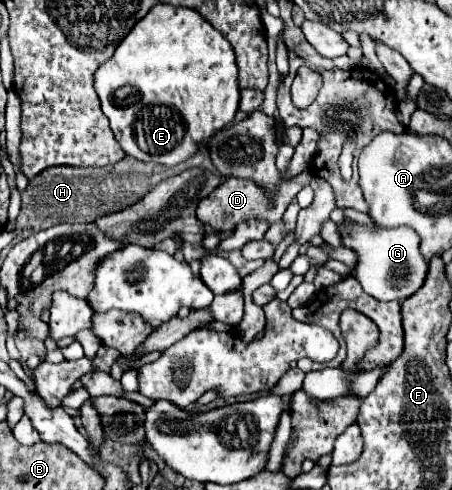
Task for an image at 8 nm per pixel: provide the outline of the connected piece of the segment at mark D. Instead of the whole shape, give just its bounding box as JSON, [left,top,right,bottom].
[197,171,313,233]

